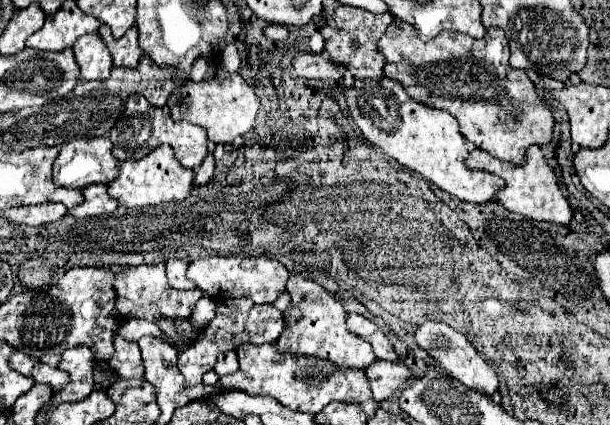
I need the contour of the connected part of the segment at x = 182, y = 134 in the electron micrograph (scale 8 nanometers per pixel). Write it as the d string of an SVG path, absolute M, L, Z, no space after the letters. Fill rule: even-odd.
M133 94L127 100L127 108L125 108L123 116L117 120L117 124L111 128L109 134L111 134L109 138L113 142L113 156L117 160L139 160L139 158L147 156L149 152L153 152L161 144L173 146L177 160L189 170L197 170L201 166L203 158L207 156L205 128L195 126L195 124L173 122L167 108L151 106L145 100L145 96L141 96L141 94Z

